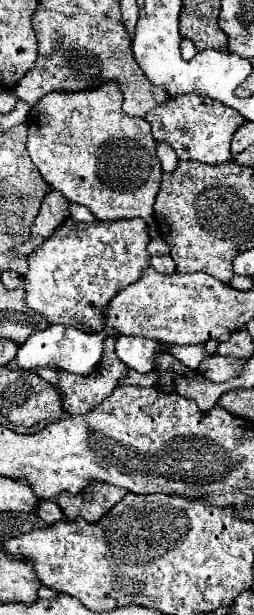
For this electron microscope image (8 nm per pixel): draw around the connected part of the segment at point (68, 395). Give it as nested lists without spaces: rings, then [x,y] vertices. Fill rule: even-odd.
[[[107,336],[105,342],[103,342],[103,360],[107,360],[107,368],[97,368],[87,374],[87,376],[75,376],[73,372],[59,372],[59,394],[61,394],[61,400],[63,400],[63,410],[69,414],[69,416],[81,416],[81,414],[87,414],[89,410],[93,410],[101,400],[105,400],[113,388],[119,384],[119,380],[123,376],[127,376],[127,364],[123,364],[119,360],[119,356],[115,356],[115,338],[113,336]]]

